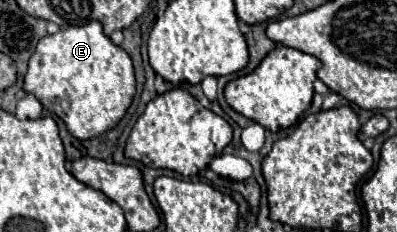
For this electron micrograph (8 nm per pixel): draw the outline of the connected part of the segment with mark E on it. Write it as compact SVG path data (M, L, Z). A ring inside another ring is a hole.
M88 22L84 26L70 26L52 36L44 36L28 62L28 72L24 78L24 90L32 92L46 110L54 112L64 120L68 132L78 140L88 140L114 128L126 114L134 92L134 68L130 56L102 32L100 22Z

